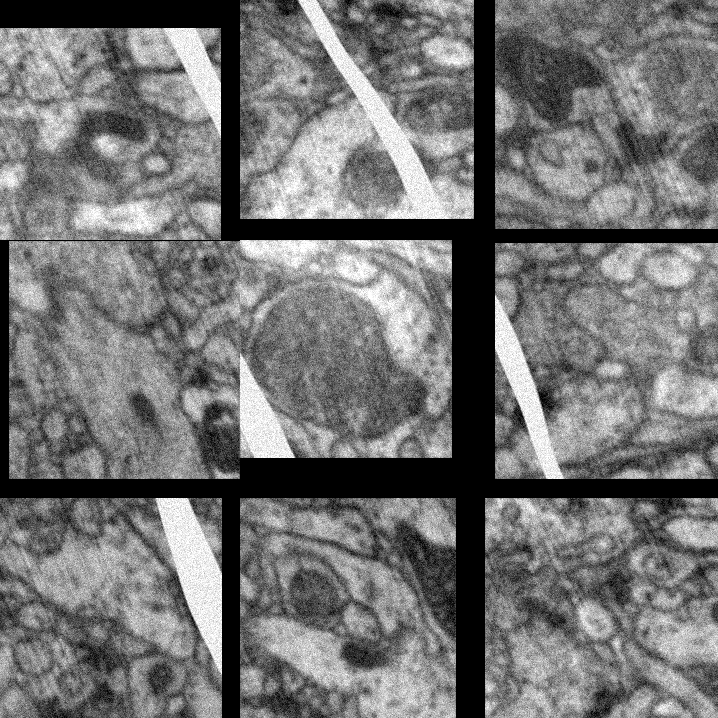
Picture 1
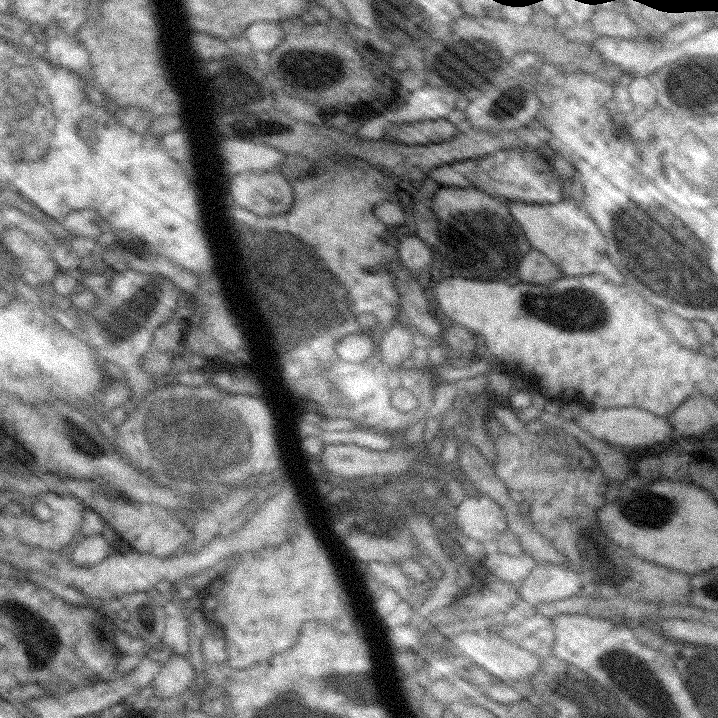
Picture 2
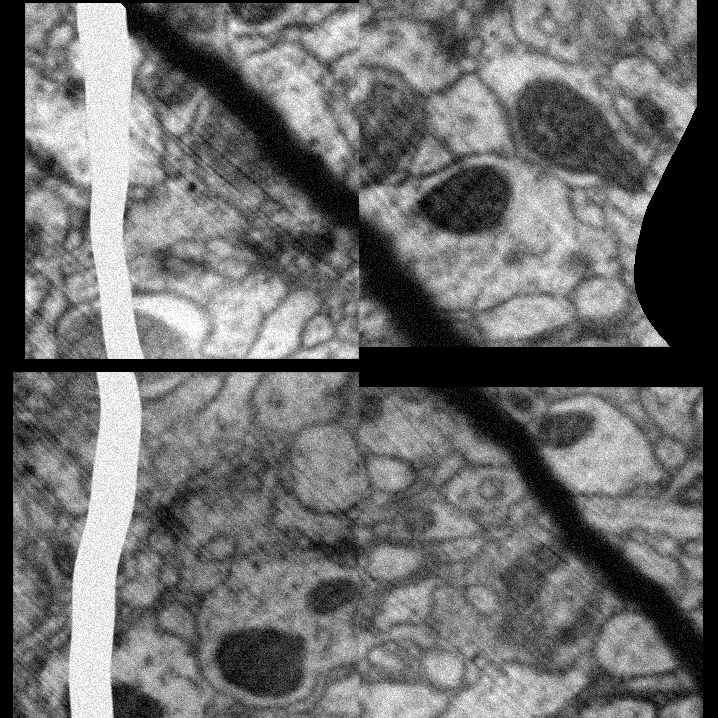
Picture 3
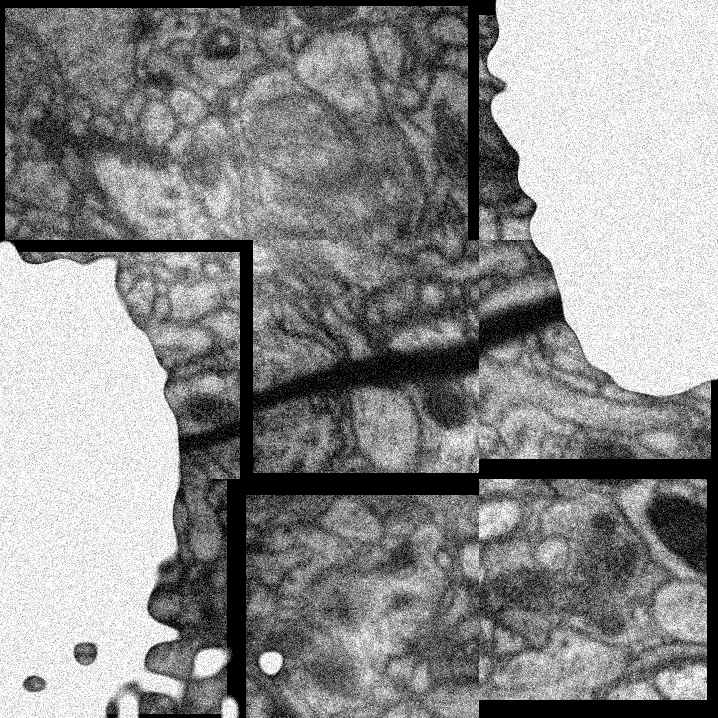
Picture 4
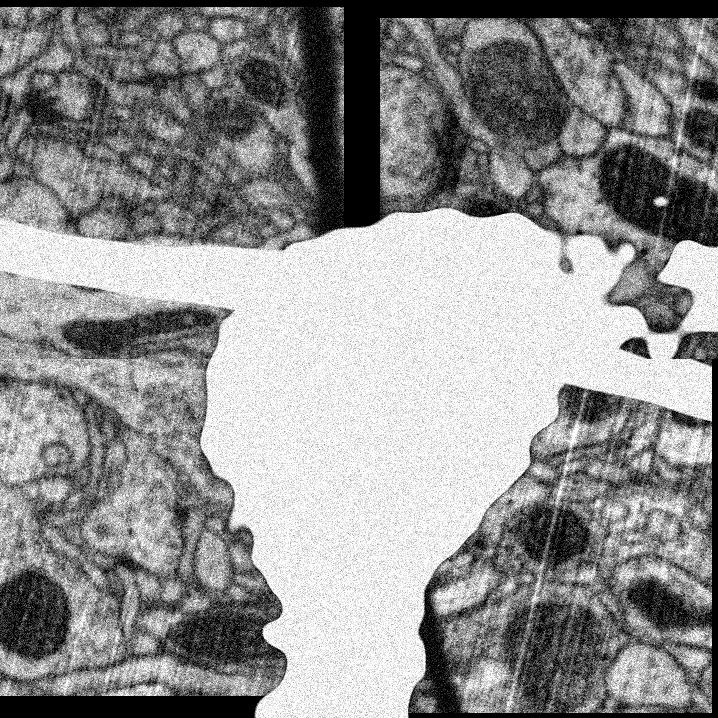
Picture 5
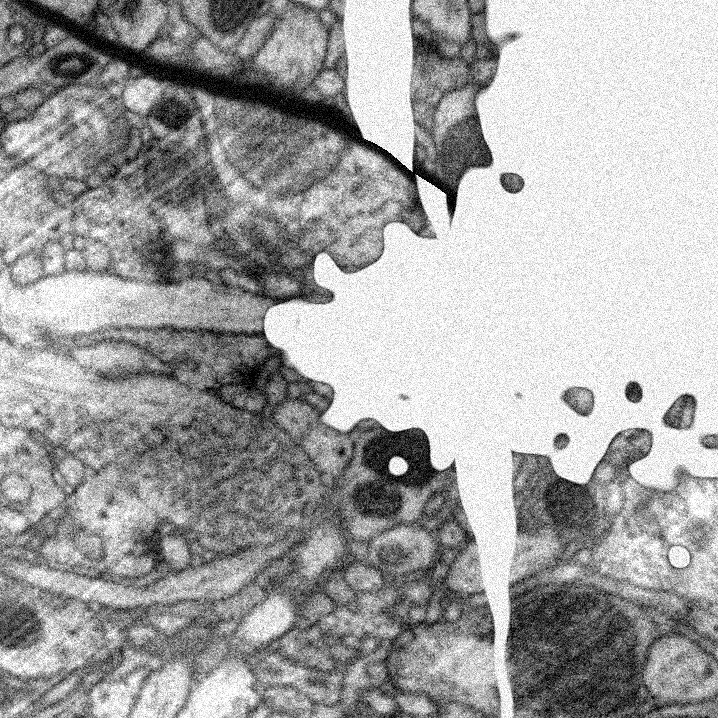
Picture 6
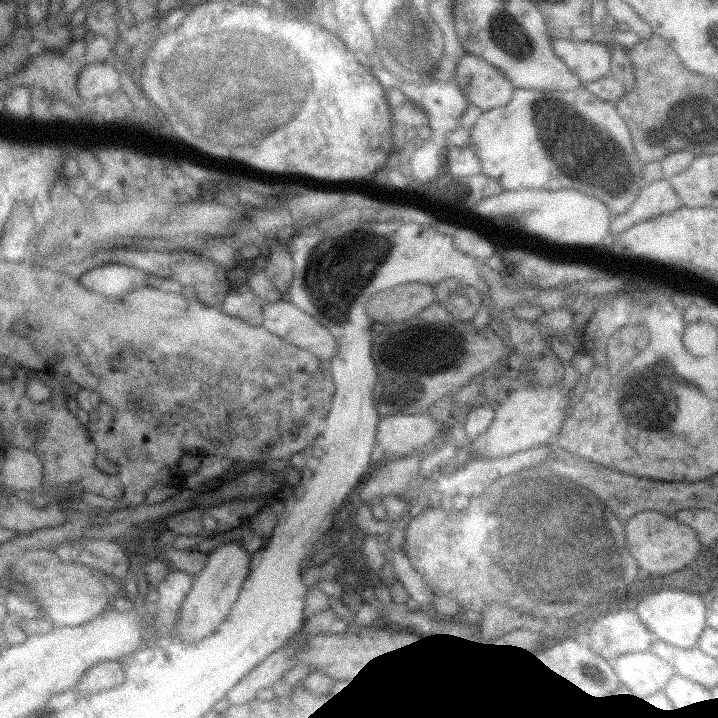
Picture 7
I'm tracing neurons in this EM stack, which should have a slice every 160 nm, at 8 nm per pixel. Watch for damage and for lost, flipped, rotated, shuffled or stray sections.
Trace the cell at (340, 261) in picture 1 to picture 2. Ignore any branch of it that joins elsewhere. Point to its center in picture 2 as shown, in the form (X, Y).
(263, 193)

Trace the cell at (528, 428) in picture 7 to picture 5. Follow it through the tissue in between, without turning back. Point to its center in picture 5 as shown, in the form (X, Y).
(460, 595)

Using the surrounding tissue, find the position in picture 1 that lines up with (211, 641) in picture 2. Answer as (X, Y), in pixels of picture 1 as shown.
(0, 80)

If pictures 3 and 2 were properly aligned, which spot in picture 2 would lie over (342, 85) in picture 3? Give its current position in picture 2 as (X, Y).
(405, 174)

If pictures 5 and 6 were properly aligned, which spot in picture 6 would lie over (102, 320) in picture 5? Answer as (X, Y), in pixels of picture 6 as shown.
(40, 312)

